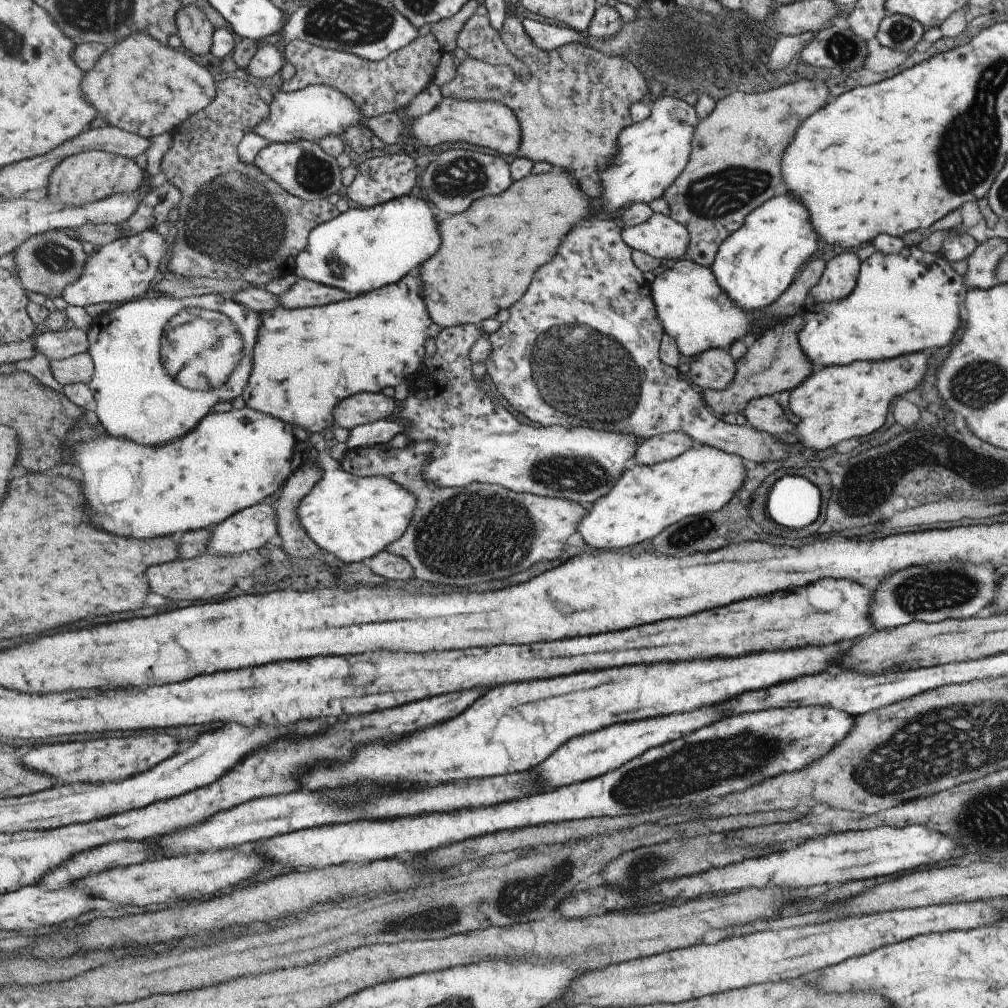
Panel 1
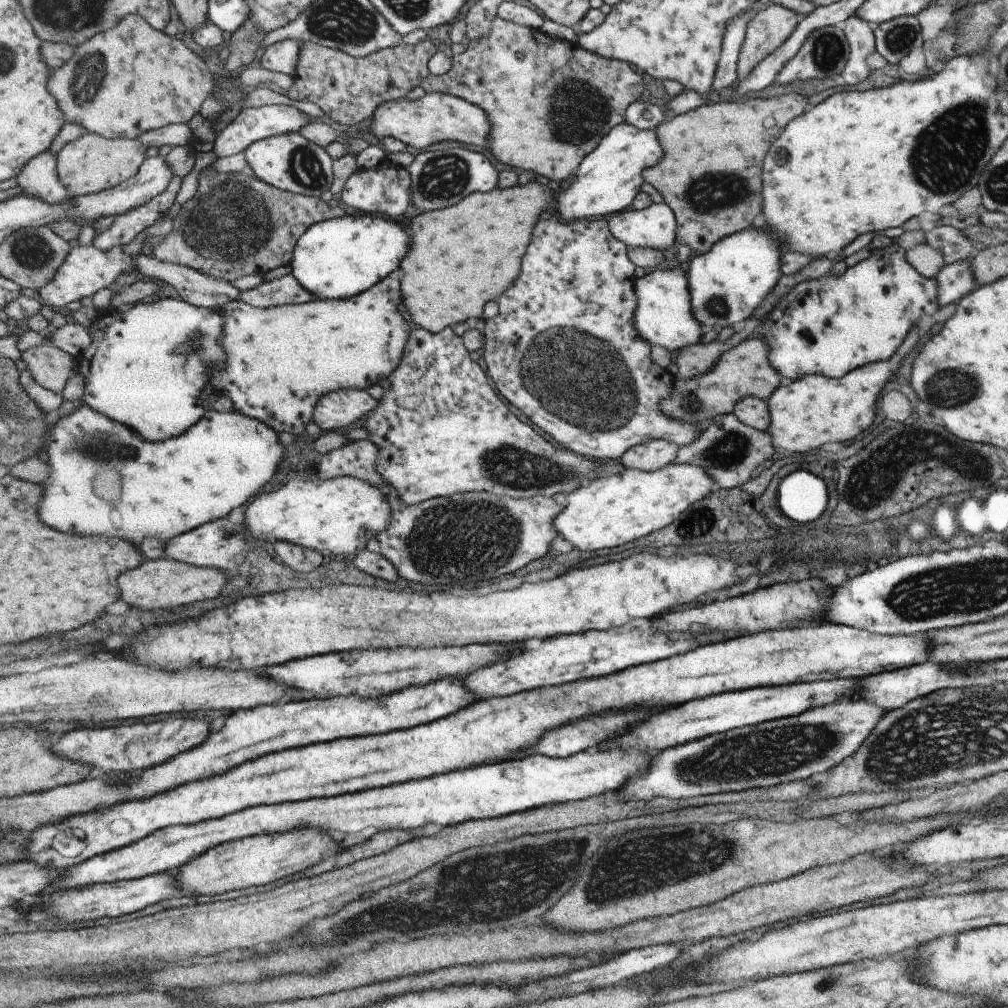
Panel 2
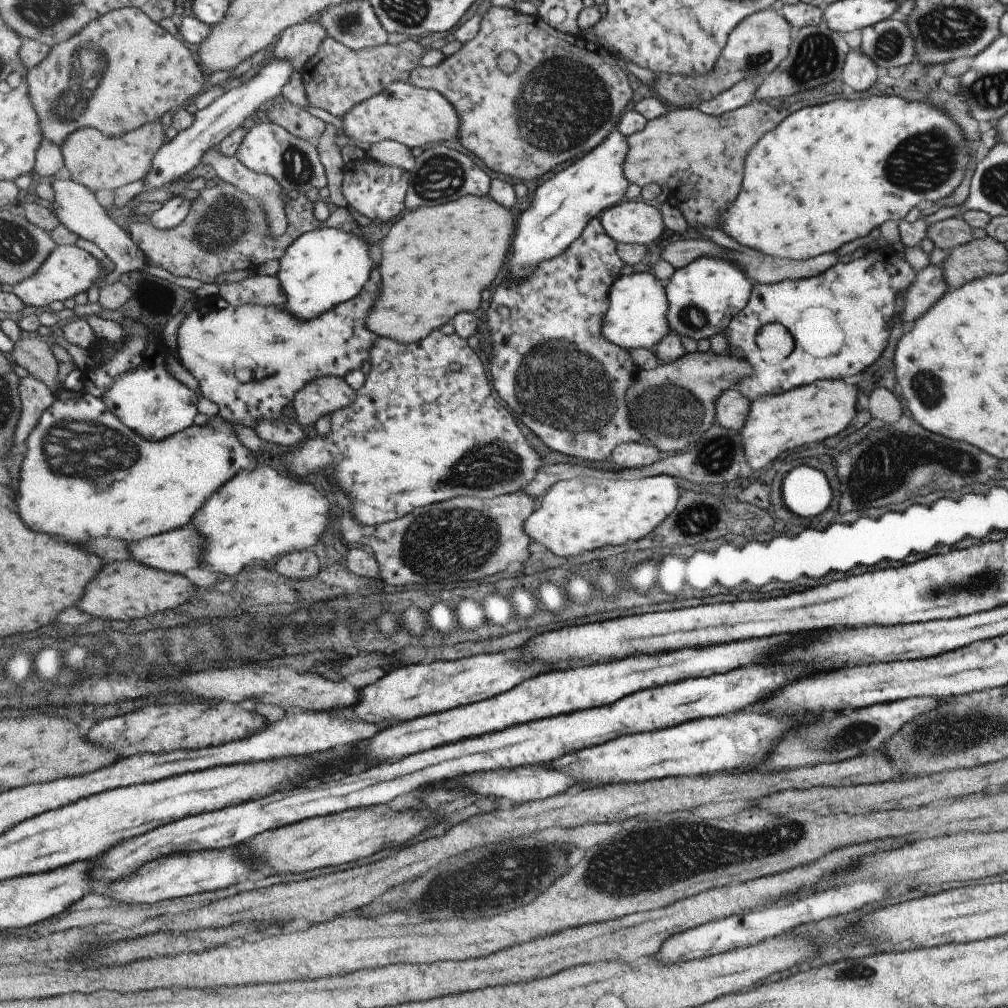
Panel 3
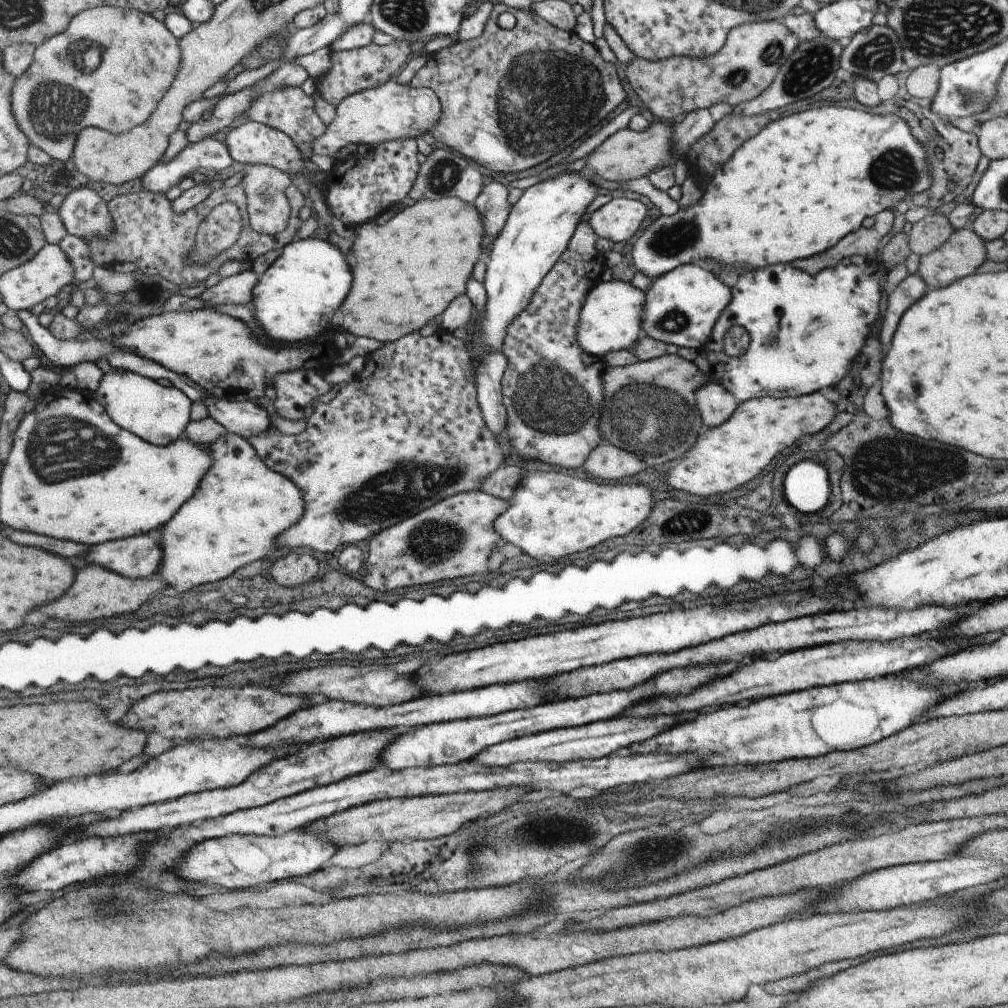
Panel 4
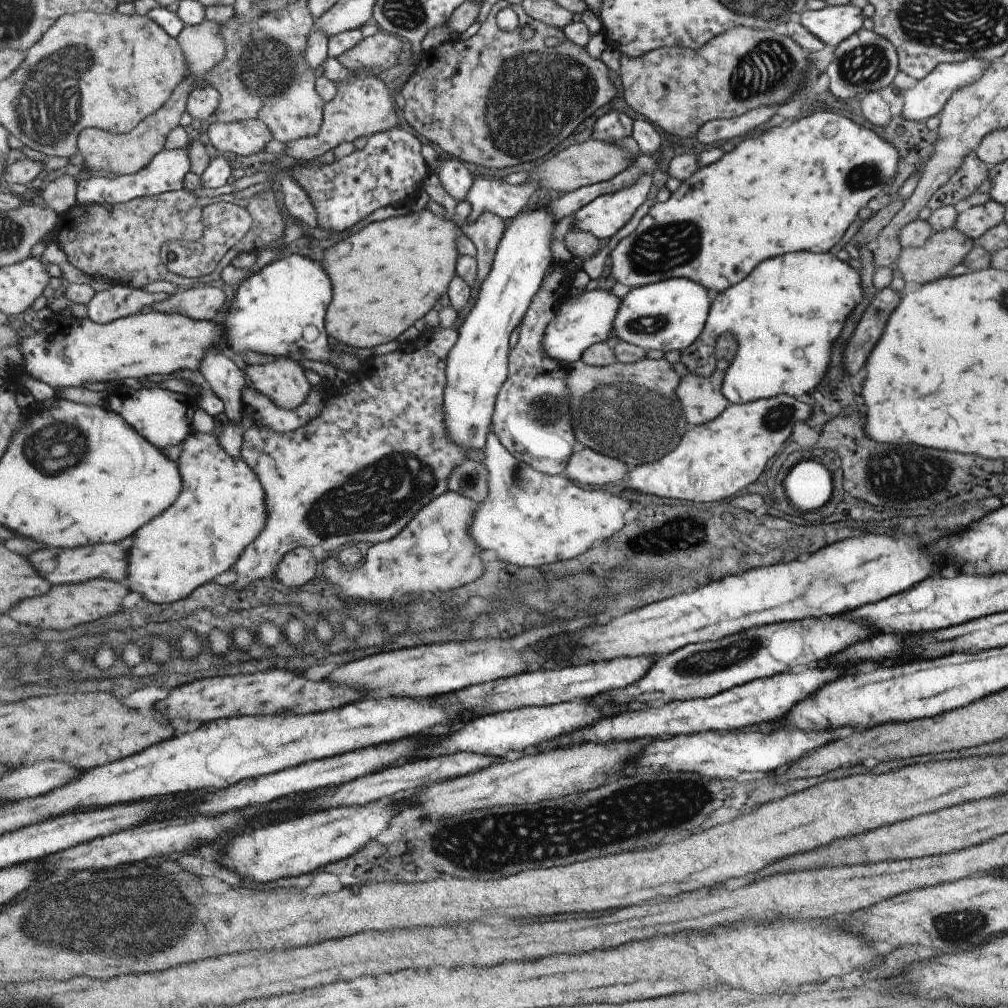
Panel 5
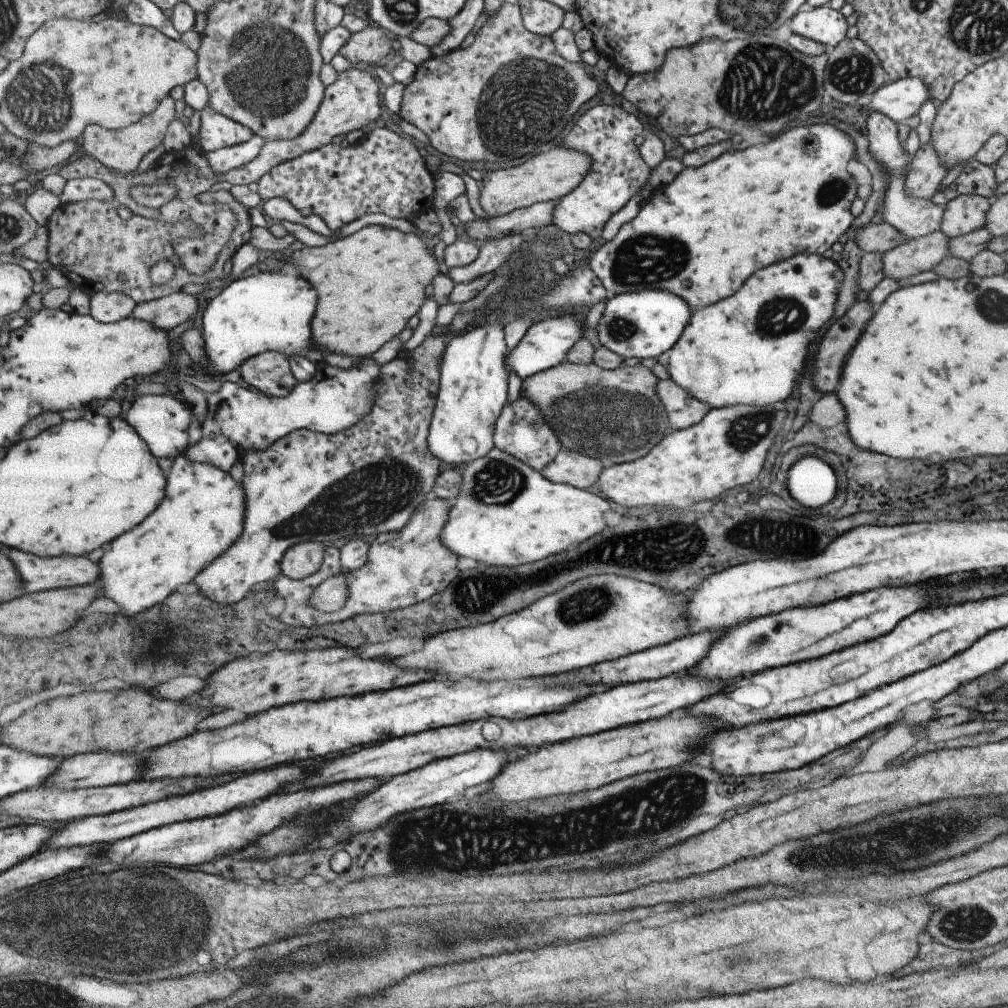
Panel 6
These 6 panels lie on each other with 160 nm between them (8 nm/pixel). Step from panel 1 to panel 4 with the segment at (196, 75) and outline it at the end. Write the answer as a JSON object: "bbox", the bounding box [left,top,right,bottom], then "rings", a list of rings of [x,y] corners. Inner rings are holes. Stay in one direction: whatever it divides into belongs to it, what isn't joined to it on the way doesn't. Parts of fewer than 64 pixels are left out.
{"bbox":[12,5,181,162],"rings":[[[105,5],[79,13],[66,31],[36,48],[30,69],[16,80],[12,105],[23,132],[32,144],[45,149],[55,160],[67,162],[74,156],[78,134],[87,127],[122,135],[147,122],[178,80],[181,69],[180,40],[165,22],[159,22],[153,15],[140,10]],[[99,68],[105,68],[105,76],[97,76]]]}

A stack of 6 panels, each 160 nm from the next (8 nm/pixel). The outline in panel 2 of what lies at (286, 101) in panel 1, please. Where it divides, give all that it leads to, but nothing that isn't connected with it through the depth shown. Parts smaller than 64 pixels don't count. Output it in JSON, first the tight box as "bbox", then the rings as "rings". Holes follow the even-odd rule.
{"bbox":[213,105,312,158],"rings":[[[267,105],[266,107],[249,107],[243,109],[232,123],[229,123],[221,132],[216,134],[213,151],[219,158],[233,156],[233,154],[239,154],[241,150],[246,151],[254,142],[261,139],[287,133],[299,133],[311,121],[312,118],[309,118],[309,115],[301,112],[295,106]]]}

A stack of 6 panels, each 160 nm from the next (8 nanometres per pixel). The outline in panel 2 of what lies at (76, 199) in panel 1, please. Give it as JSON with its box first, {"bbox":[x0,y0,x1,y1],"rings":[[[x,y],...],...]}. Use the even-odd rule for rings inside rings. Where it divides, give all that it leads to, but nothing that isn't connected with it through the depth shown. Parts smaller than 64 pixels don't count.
{"bbox":[58,133,147,196],"rings":[[[78,133],[77,138],[58,154],[58,175],[73,196],[112,189],[137,176],[146,161],[147,148],[139,139],[108,139],[97,133]]]}

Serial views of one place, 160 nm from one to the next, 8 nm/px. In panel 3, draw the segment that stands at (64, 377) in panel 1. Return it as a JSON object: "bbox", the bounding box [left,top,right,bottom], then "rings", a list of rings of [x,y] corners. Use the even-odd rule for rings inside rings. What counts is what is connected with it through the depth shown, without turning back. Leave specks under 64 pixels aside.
{"bbox":[9,335,64,394],"rings":[[[23,335],[15,342],[15,350],[9,354],[14,364],[20,365],[57,394],[64,390],[59,380],[59,360],[55,358],[51,344],[40,337]]]}

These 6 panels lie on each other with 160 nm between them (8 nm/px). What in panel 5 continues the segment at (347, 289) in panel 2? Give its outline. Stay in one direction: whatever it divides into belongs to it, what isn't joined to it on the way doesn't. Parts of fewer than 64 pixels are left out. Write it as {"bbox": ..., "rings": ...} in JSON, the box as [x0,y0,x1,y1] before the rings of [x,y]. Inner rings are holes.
{"bbox":[224,253,363,375],"rings":[[[291,253],[272,261],[240,284],[225,318],[226,334],[224,339],[227,346],[235,352],[242,352],[246,355],[258,353],[288,356],[295,362],[303,359],[328,362],[336,370],[341,367],[351,375],[359,370],[357,366],[359,363],[363,363],[363,360],[346,354],[337,354],[329,348],[331,338],[327,336],[327,330],[325,330],[325,316],[327,316],[331,302],[333,302],[333,282],[331,282],[331,276],[325,272],[325,268],[309,256]]]}

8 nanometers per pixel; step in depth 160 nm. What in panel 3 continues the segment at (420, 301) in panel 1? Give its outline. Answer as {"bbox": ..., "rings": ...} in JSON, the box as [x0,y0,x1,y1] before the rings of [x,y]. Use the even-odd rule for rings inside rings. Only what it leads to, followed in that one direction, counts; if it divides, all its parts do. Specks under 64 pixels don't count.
{"bbox":[177,290,381,429],"rings":[[[365,290],[359,298],[353,298],[335,310],[329,310],[323,314],[323,318],[305,322],[295,318],[285,307],[254,304],[236,307],[219,298],[215,307],[197,305],[181,322],[177,332],[183,356],[181,364],[184,368],[189,368],[188,372],[199,382],[202,395],[218,406],[219,414],[224,419],[252,429],[261,421],[277,423],[284,419],[283,410],[293,404],[296,394],[307,383],[323,377],[345,378],[349,372],[363,368],[365,362],[371,364],[372,350],[381,338],[365,326],[371,308],[373,292]],[[243,367],[248,367],[254,373],[250,381],[239,382],[235,376],[237,370]]]}

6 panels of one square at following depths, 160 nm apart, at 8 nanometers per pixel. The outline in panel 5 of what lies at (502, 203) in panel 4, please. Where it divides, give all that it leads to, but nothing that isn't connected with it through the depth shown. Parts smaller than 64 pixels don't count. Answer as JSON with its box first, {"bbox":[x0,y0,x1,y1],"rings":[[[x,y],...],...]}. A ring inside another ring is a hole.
{"bbox":[462,211,508,294],"rings":[[[491,211],[482,212],[476,219],[462,225],[464,234],[478,251],[478,278],[472,294],[479,294],[482,282],[489,276],[499,243],[508,227],[506,219]]]}

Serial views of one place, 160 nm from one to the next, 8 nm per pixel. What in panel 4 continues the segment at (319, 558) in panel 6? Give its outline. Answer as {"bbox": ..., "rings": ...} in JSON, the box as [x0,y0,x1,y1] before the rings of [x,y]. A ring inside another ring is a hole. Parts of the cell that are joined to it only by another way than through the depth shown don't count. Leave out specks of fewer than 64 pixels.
{"bbox":[272,551,319,586],"rings":[[[287,551],[283,556],[277,556],[272,573],[283,586],[301,586],[319,574],[319,560],[313,554]]]}

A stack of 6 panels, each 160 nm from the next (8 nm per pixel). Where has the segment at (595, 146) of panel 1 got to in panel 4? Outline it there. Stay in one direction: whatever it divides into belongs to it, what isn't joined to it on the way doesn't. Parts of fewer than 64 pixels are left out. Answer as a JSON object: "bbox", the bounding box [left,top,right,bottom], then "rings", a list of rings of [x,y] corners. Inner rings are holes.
{"bbox":[409,2,625,176],"rings":[[[503,2],[494,5],[485,32],[479,38],[459,40],[430,55],[409,84],[413,88],[432,87],[440,96],[442,117],[431,132],[437,141],[476,164],[511,176],[545,162],[551,158],[551,150],[557,154],[571,146],[625,97],[615,67],[603,60],[592,43],[583,42],[573,31],[554,27],[533,10],[513,10]],[[503,12],[512,12],[515,16],[517,21],[512,29],[499,26],[497,20]]]}

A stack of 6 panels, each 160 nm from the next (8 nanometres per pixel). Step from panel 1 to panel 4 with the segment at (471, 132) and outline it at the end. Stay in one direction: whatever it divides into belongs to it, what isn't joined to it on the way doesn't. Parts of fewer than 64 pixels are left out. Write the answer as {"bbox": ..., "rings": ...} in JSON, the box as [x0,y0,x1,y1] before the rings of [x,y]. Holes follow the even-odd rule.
{"bbox":[311,78,442,163],"rings":[[[395,78],[381,86],[348,96],[337,107],[335,120],[326,133],[311,143],[315,154],[327,155],[338,163],[341,148],[349,144],[376,146],[387,141],[416,139],[431,134],[442,117],[440,96],[432,87],[413,88],[410,84],[399,84]]]}

